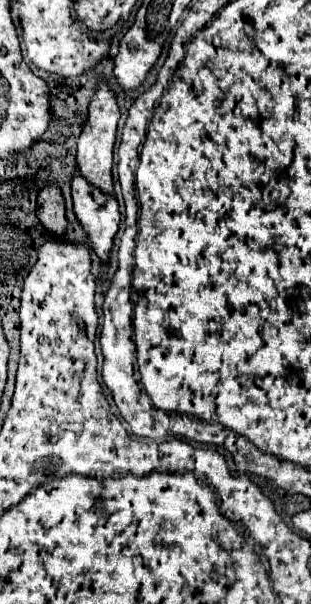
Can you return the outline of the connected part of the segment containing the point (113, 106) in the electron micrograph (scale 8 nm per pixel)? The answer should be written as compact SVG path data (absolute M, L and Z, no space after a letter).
M103 80L95 88L95 96L89 102L89 114L83 124L83 132L77 140L77 164L79 172L103 192L113 194L113 178L111 178L111 164L113 164L113 144L115 144L115 130L119 120L119 106L115 100L113 90Z

